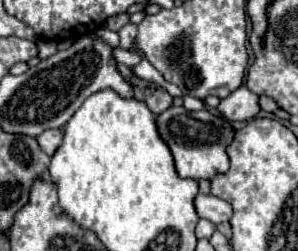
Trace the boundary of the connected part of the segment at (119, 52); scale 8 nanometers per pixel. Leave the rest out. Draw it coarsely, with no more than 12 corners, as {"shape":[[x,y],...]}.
{"shape":[[115,48],[113,56],[117,62],[127,66],[139,64],[137,54]]}

